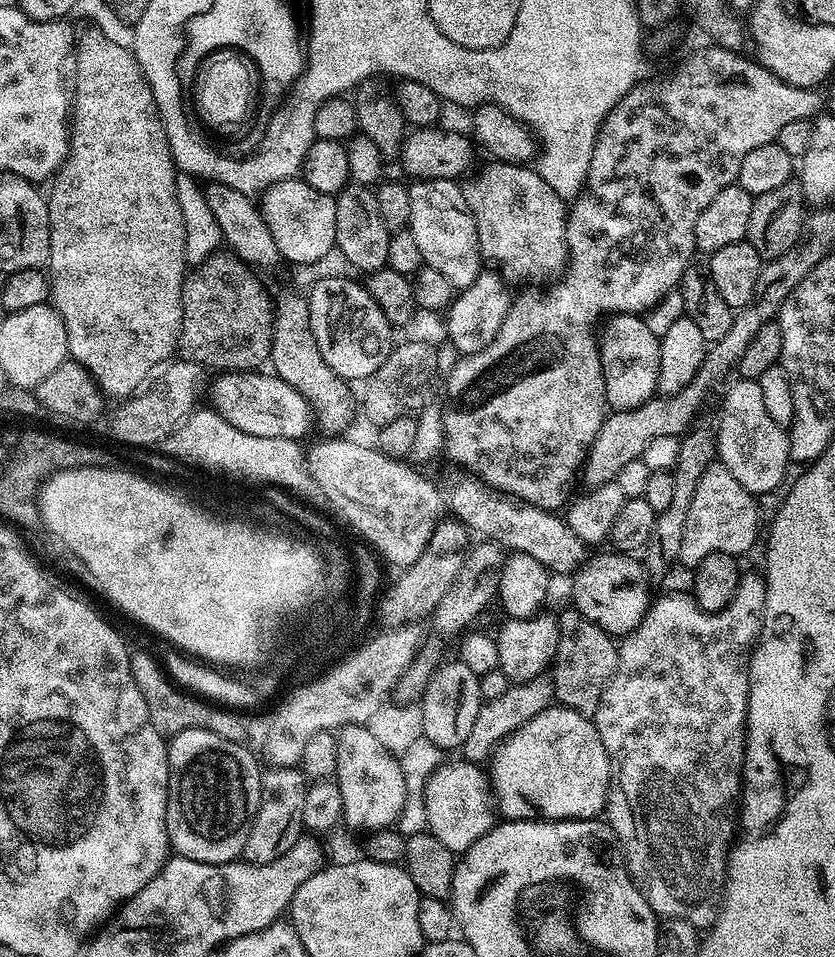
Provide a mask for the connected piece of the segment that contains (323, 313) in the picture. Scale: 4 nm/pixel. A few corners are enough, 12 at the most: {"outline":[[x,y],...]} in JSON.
{"outline":[[324,276],[307,293],[326,366],[363,382],[394,329],[363,283]]}

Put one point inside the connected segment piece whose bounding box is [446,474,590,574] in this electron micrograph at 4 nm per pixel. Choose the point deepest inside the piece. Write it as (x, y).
(516, 525)

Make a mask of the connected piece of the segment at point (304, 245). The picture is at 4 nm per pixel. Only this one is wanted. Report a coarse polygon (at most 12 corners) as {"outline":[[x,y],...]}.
{"outline":[[303,178],[260,198],[281,259],[335,249],[335,197]]}

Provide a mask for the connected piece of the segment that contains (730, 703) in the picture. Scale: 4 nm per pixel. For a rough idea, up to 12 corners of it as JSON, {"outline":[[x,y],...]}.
{"outline":[[660,596],[594,723],[657,917],[724,903],[766,610]]}

